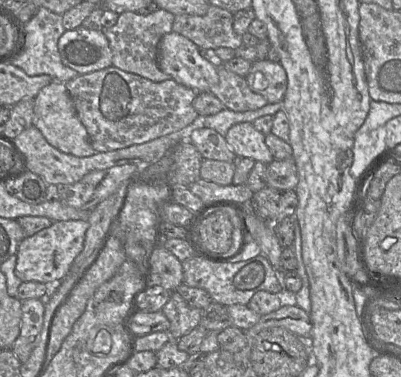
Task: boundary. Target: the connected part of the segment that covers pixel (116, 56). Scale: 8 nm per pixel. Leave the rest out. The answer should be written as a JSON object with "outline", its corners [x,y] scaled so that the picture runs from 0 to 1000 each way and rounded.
{"outline":[[[399,21],[369,40],[349,40],[342,32],[324,29],[299,34],[282,72],[272,77],[257,74],[279,138],[279,172],[384,218],[429,210],[394,172],[394,119],[411,90],[431,82],[434,48],[434,37]]]}

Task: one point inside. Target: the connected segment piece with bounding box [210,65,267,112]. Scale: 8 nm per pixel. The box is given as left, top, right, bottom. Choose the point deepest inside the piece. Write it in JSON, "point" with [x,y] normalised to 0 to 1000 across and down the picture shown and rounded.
{"point":[579,239]}

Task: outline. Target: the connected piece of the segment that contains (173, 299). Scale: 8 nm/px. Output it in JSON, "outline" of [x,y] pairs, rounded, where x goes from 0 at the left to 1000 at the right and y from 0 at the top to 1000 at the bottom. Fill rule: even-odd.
{"outline":[[[439,772],[426,777],[404,828],[421,849],[419,883],[434,905],[486,873],[504,838],[504,822],[471,812]]]}

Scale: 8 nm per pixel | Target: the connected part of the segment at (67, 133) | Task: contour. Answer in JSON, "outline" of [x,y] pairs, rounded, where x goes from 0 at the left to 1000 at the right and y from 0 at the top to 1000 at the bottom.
{"outline":[[[132,215],[107,231],[85,260],[82,332],[140,395],[190,416],[219,416],[237,406],[219,350],[202,326],[162,220]]]}

